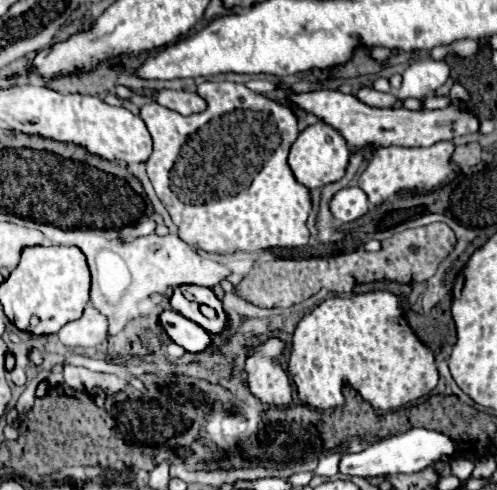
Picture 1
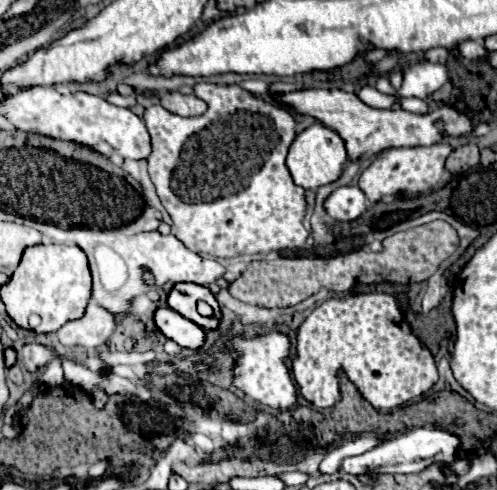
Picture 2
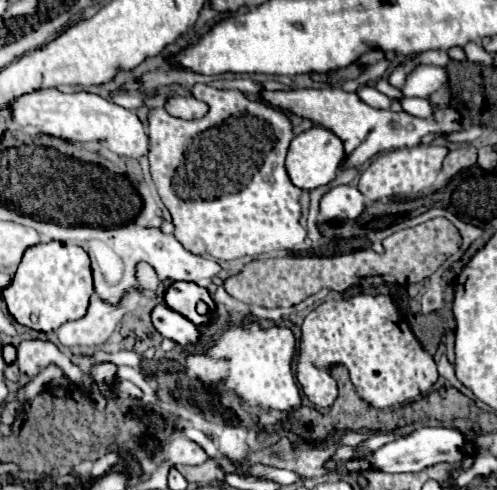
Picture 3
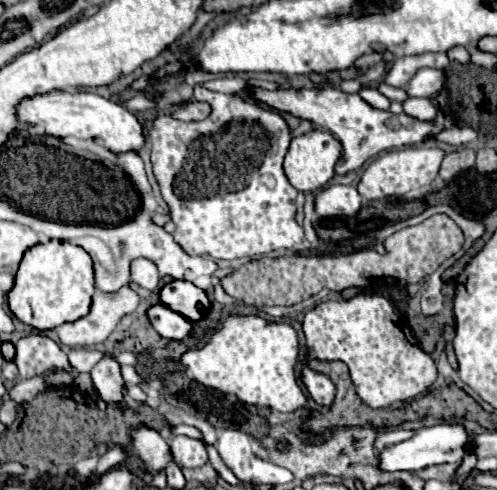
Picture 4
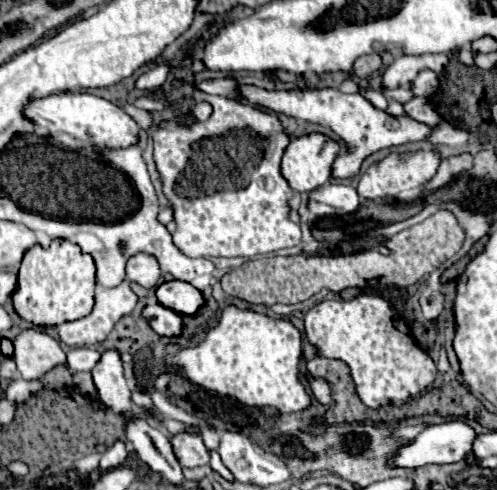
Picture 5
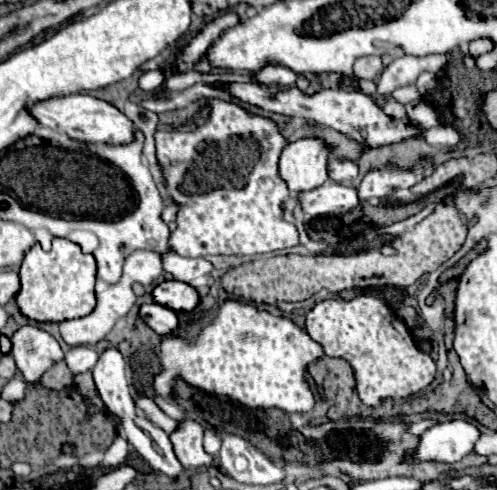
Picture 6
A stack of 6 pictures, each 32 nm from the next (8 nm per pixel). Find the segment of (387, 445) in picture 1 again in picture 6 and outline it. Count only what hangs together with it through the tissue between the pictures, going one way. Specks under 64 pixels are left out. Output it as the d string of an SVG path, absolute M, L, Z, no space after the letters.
M448 420L432 426L420 436L420 448L408 460L424 462L460 462L466 454L474 450L480 430L468 420Z

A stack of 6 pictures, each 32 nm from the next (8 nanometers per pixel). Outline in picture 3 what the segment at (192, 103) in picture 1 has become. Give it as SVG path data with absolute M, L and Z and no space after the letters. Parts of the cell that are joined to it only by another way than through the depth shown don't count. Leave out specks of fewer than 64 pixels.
M172 96L166 102L166 112L182 120L196 120L206 116L208 104L196 100L194 96Z

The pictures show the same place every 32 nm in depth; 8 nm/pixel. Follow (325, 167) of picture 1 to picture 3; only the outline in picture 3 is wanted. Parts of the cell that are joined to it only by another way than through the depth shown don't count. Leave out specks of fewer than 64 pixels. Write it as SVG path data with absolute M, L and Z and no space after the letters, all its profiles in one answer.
M310 128L308 132L302 132L292 140L286 156L286 172L296 188L314 190L336 178L342 160L344 160L344 146L340 144L340 140L336 140L336 136L332 136L332 132L328 132L326 128Z

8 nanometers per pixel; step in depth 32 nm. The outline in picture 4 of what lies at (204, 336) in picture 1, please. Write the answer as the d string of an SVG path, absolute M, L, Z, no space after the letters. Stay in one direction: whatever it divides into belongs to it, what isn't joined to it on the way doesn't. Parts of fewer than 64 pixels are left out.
M154 304L146 310L146 316L150 320L150 324L154 326L154 330L168 340L182 340L188 336L190 332L190 322L186 318L182 318L178 312L172 312L168 306L164 304Z

